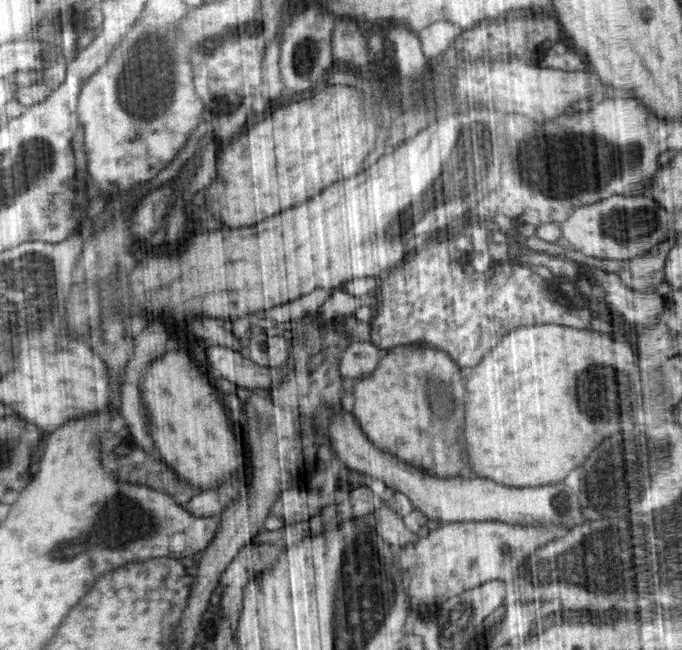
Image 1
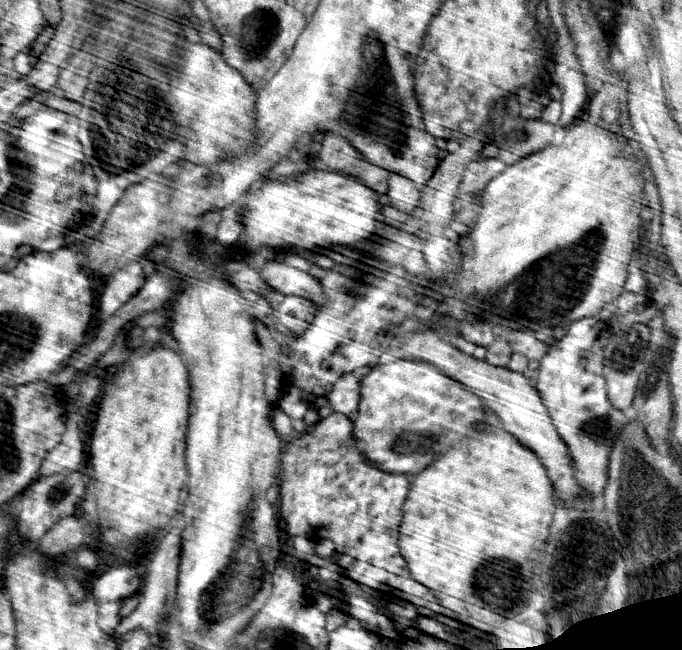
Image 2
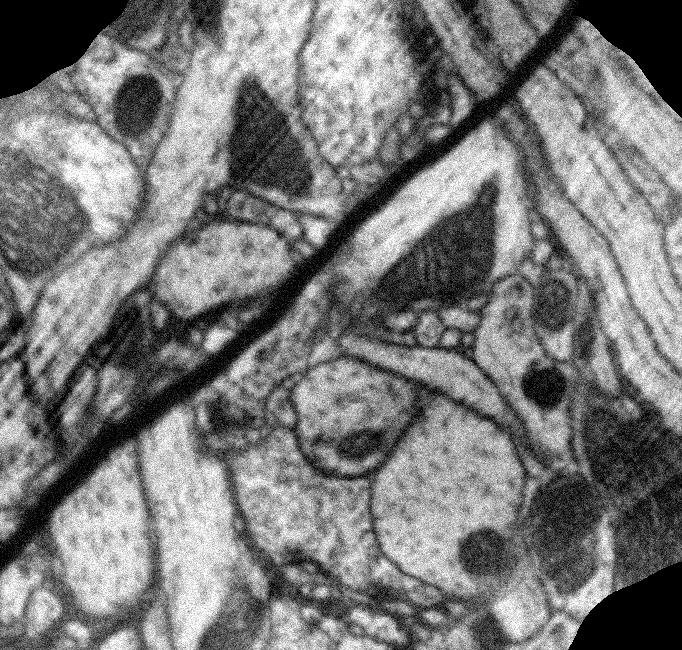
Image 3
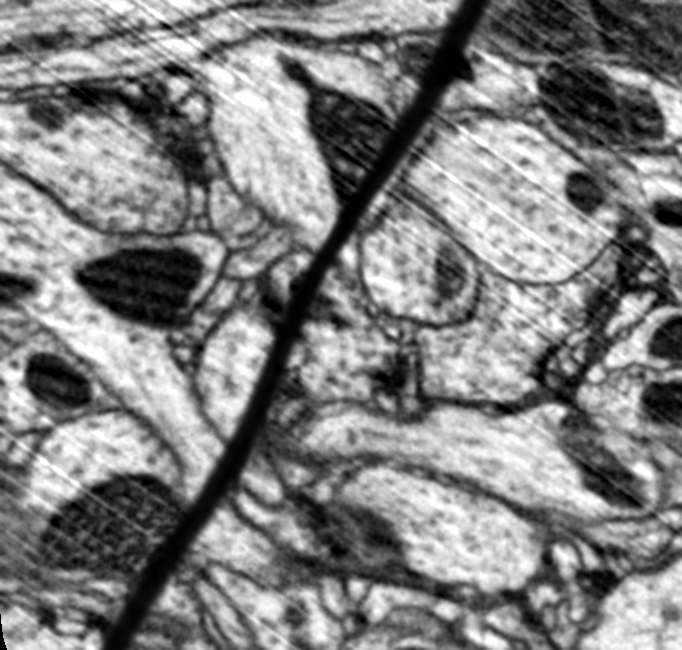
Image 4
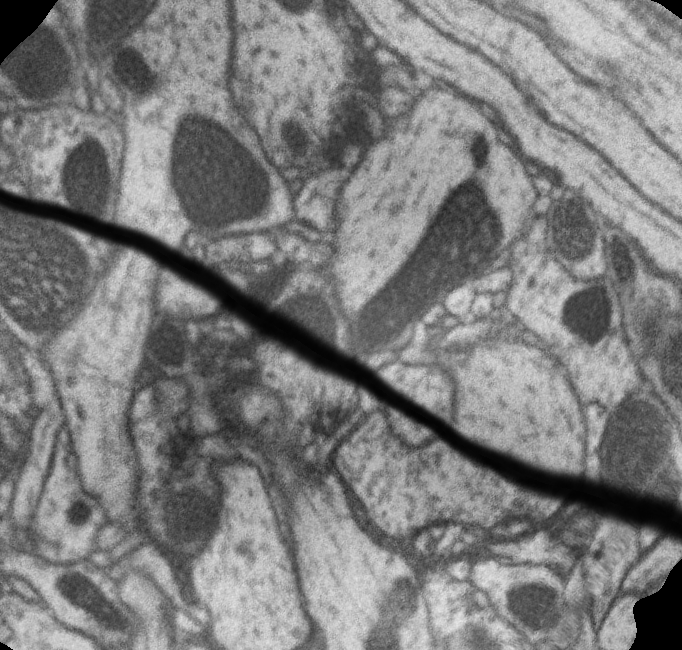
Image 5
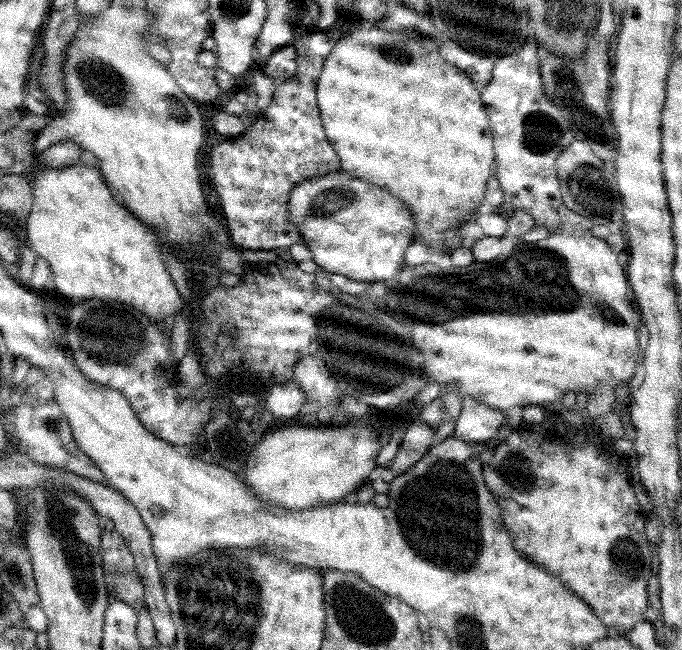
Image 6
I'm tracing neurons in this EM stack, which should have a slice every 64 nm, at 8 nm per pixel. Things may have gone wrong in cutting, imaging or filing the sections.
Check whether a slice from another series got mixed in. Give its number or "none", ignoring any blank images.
none

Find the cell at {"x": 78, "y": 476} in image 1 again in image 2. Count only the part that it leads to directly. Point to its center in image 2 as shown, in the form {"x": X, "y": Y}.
{"x": 350, "y": 72}

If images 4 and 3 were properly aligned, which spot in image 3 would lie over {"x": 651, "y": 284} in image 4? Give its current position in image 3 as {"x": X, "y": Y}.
{"x": 414, "y": 638}

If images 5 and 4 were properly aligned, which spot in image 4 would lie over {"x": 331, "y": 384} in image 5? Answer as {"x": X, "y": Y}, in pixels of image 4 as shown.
{"x": 368, "y": 358}

